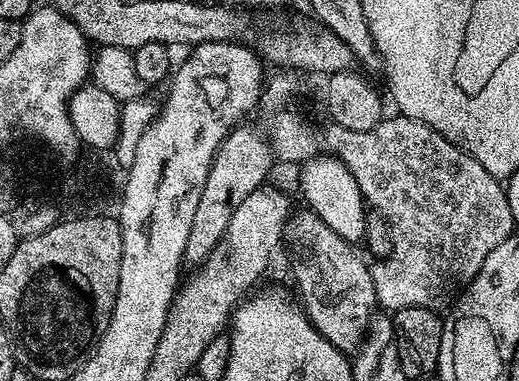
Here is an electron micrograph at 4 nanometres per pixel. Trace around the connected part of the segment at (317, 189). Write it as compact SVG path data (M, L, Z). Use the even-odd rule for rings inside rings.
M329 153L315 154L301 164L299 171L302 172L298 175L298 183L306 198L305 206L314 211L316 217L320 217L324 225L328 225L328 229L340 233L344 241L361 244L364 240L368 204L360 193L360 185L356 185L356 177L352 177L345 165Z

